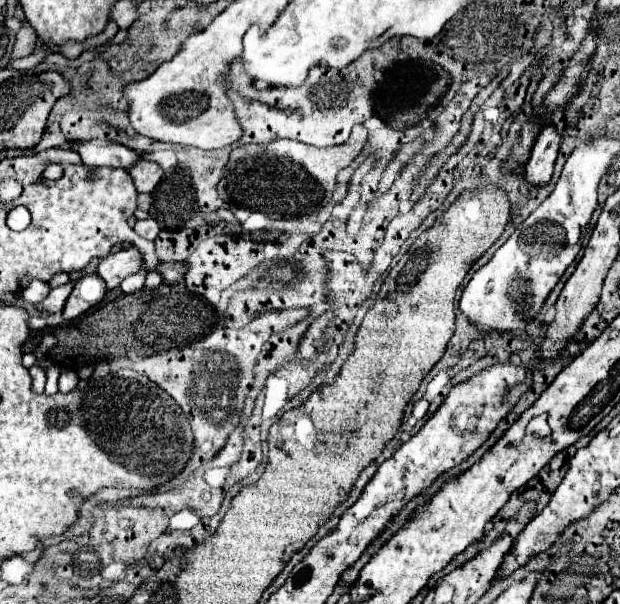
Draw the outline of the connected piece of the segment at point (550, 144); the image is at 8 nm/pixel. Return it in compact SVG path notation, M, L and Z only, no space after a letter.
M545 126L539 138L535 140L531 156L525 164L525 174L531 184L537 186L537 184L549 182L557 154L559 154L559 146L561 146L561 134L557 126Z

